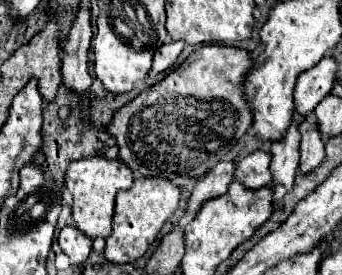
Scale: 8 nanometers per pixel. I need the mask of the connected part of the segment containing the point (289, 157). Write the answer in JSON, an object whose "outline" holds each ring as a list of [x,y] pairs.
{"outline":[[[296,122],[290,124],[290,128],[286,130],[286,134],[280,140],[272,140],[270,152],[272,152],[270,170],[274,176],[272,186],[284,184],[286,190],[292,190],[294,172],[296,172],[298,160],[300,160],[300,130],[298,130]]]}

